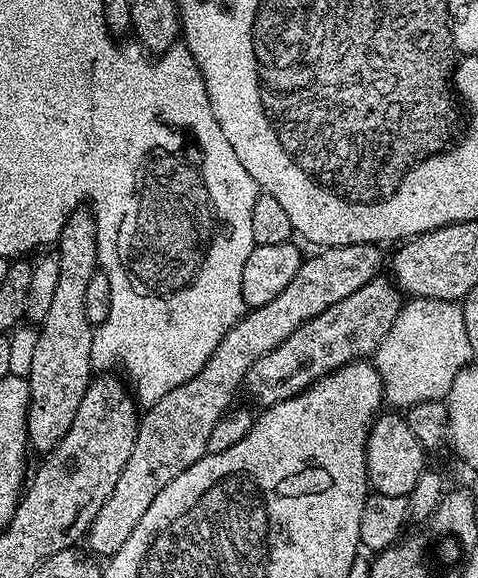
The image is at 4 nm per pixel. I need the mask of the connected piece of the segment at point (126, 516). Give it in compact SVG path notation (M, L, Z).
M356 243L342 247L327 247L318 250L318 255L313 255L310 259L308 256L302 262L299 273L295 273L291 285L287 285L287 289L283 289L283 293L279 293L275 301L267 301L267 305L246 310L236 325L223 337L223 341L219 341L207 365L203 365L203 369L199 369L199 373L195 373L191 381L171 389L171 393L155 401L153 406L140 416L135 449L131 449L131 457L127 457L127 465L123 465L123 473L119 473L119 481L115 489L111 489L111 497L103 501L103 509L95 513L95 521L91 521L89 526L87 544L89 543L88 550L94 556L111 557L116 551L123 549L127 537L135 533L135 525L139 525L143 513L147 513L151 501L155 501L155 497L159 497L159 493L167 489L167 485L171 485L171 481L175 481L175 477L179 477L183 469L191 469L195 461L199 461L207 454L207 437L211 437L211 429L215 429L215 421L219 421L219 417L223 417L226 411L234 406L233 394L242 390L247 369L251 369L251 365L255 365L259 357L271 353L271 349L287 341L287 337L291 337L291 333L295 333L295 329L299 329L307 320L323 313L323 309L343 301L343 297L351 297L355 289L363 289L363 285L378 278L382 274L381 262L384 259L386 262L387 259L387 255L381 251L384 250L375 243Z

